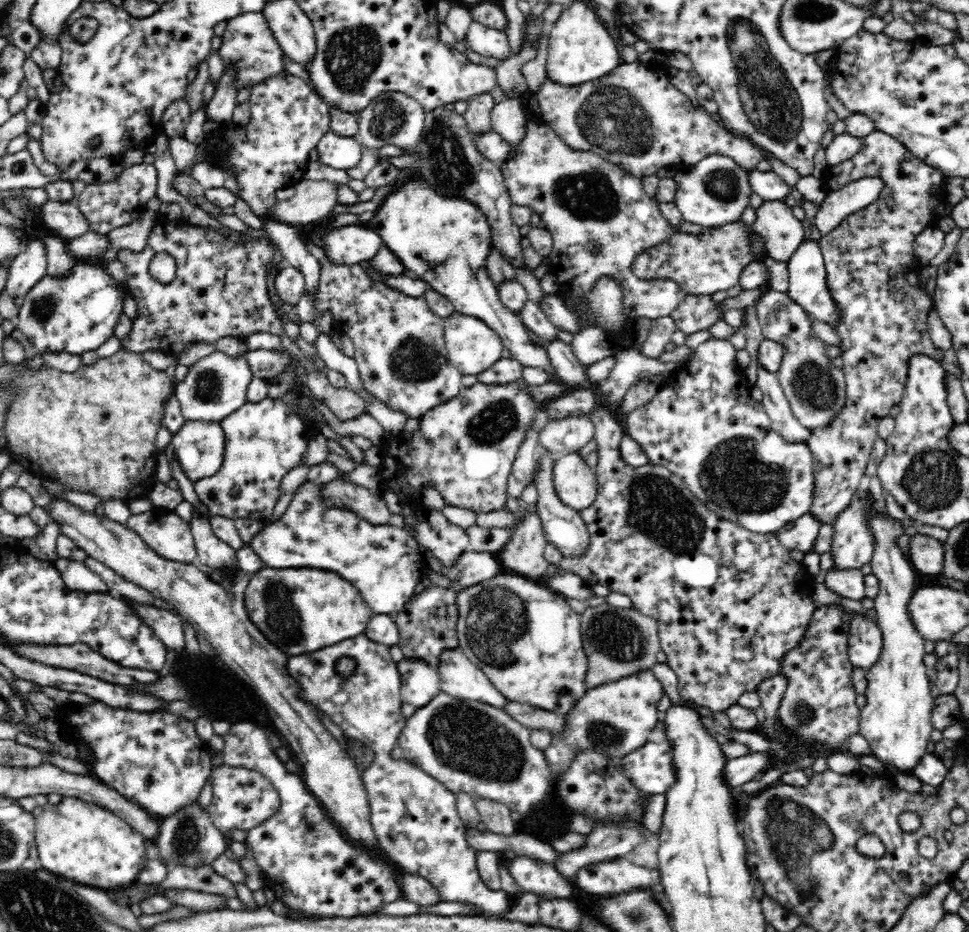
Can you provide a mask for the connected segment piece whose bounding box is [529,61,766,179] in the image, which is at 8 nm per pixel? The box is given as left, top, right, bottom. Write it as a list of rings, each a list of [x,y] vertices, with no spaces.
[[[640,61],[621,63],[603,78],[589,80],[576,86],[564,86],[554,82],[548,73],[538,90],[532,94],[540,108],[543,124],[548,125],[572,150],[590,152],[626,169],[639,179],[656,175],[658,169],[674,166],[687,167],[696,164],[707,156],[718,154],[730,157],[739,167],[754,170],[760,160],[766,157],[762,148],[743,135],[728,130],[706,110],[696,108],[690,97],[682,93],[661,70]]]

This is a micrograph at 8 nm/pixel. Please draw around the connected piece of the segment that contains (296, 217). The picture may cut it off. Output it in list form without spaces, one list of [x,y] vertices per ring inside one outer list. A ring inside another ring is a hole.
[[[302,179],[296,186],[295,195],[286,200],[277,200],[266,218],[276,219],[284,224],[312,228],[323,218],[331,219],[339,203],[336,196],[336,183],[328,180]]]

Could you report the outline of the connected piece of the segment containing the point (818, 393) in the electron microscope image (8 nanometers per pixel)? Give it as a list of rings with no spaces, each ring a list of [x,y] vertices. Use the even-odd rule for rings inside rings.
[[[771,288],[760,297],[758,304],[755,304],[755,310],[765,338],[779,342],[785,350],[777,377],[794,417],[806,429],[826,427],[827,424],[835,420],[836,413],[840,413],[846,403],[846,383],[842,369],[832,365],[824,343],[812,333],[809,314],[798,303],[794,302],[787,292],[776,292]]]

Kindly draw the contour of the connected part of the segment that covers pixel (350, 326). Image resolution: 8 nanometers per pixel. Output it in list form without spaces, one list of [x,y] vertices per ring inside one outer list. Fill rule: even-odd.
[[[310,241],[307,242],[306,249],[319,260],[321,271],[315,299],[305,294],[298,301],[299,320],[311,323],[314,328],[321,317],[320,314],[326,310],[332,312],[335,330],[347,334],[354,343],[355,353],[352,358],[358,363],[362,382],[368,392],[390,406],[392,410],[405,413],[412,419],[421,419],[426,412],[452,400],[464,388],[463,374],[453,369],[446,360],[447,348],[443,337],[445,319],[432,312],[424,297],[412,298],[384,283],[374,282],[366,275],[364,267],[360,264],[346,266],[330,263],[322,247]]]

